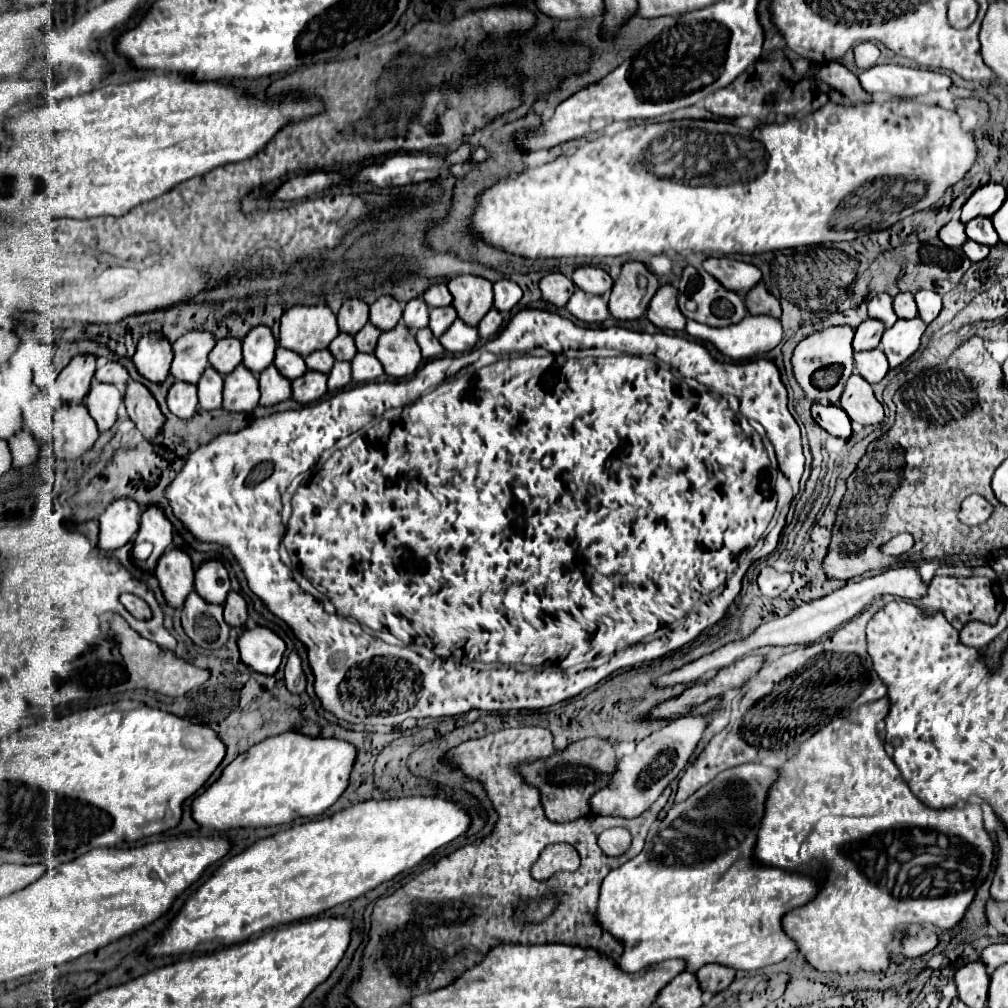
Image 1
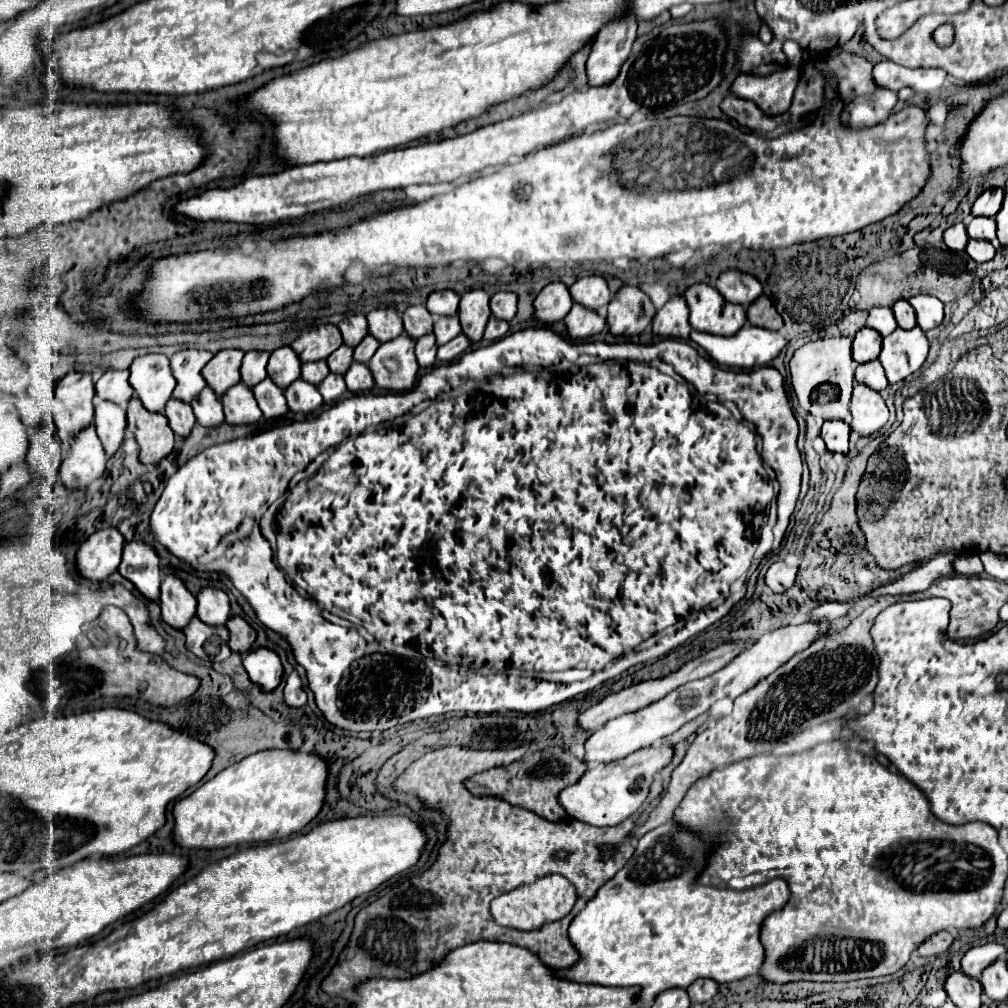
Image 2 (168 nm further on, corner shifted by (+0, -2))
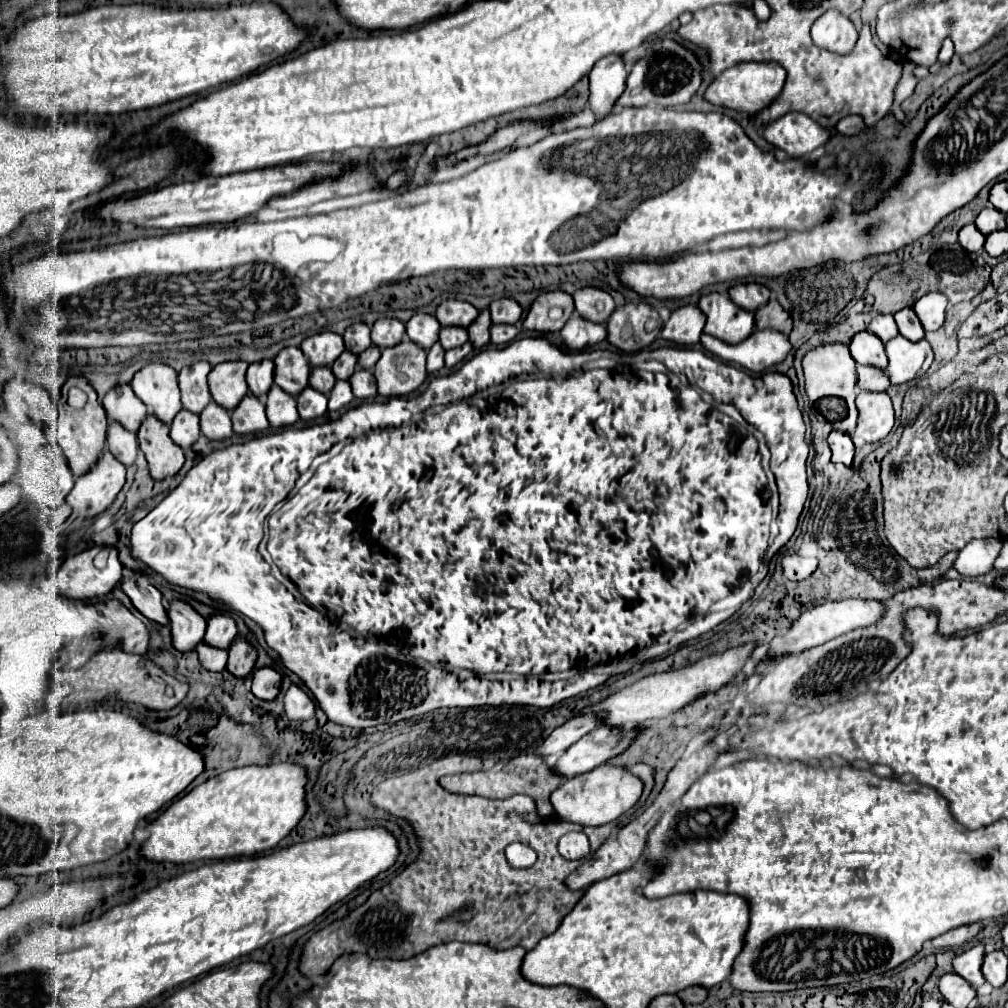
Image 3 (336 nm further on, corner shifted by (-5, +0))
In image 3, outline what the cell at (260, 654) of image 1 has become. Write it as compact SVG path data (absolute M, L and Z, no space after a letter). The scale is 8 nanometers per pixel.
M265 666L265 668L257 668L253 670L253 676L251 676L251 692L261 698L261 700L273 700L277 694L279 694L279 686L281 686L281 674L271 668L271 666Z

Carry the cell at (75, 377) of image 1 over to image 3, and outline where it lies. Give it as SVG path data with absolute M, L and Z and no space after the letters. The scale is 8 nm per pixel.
M71 376L71 378L65 382L65 386L63 386L63 398L67 398L67 390L69 390L71 386L81 388L81 390L87 394L89 400L87 400L85 408L81 408L81 410L75 410L75 408L71 408L71 406L67 406L67 404L59 404L57 442L59 442L61 450L63 450L63 454L67 456L67 462L69 462L71 472L73 472L75 476L81 476L81 474L85 474L85 470L89 470L89 468L97 462L97 458L99 458L99 454L101 454L101 450L103 450L103 446L105 446L107 418L105 418L105 410L103 410L101 402L97 400L97 392L93 390L93 386L89 384L89 380L87 380L85 376Z

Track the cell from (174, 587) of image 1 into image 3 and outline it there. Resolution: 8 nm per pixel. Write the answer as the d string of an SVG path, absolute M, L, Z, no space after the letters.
M175 598L169 602L167 616L173 634L173 646L177 650L193 650L193 646L197 646L197 642L203 640L207 622L197 610L193 610L191 604Z

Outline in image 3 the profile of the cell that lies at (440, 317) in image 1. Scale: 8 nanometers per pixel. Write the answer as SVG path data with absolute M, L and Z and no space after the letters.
M445 326L445 328L441 328L439 342L445 350L461 346L467 342L467 330L463 326Z

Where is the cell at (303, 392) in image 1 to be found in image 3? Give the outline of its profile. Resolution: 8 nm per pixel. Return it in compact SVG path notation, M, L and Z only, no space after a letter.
M307 386L301 394L297 394L297 410L303 420L319 418L327 412L327 396L323 392L317 392L315 388Z

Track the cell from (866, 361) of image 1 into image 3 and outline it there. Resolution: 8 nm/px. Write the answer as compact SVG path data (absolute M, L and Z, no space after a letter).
M857 366L857 386L859 390L869 392L885 392L889 388L889 378L885 370L873 366Z

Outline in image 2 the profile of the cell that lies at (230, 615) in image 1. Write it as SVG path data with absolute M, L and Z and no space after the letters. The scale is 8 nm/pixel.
M230 618L226 628L230 632L230 638L228 638L230 650L244 656L250 650L252 642L256 640L256 632L242 618Z

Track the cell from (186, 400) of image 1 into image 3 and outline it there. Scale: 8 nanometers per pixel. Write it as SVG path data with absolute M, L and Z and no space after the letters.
M179 410L177 416L171 422L171 438L175 444L181 444L183 448L189 448L197 442L201 430L199 430L199 416L189 410Z

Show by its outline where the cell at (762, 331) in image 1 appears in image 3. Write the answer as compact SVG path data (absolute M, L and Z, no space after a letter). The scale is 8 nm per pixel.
M755 330L739 344L727 344L709 334L701 334L701 344L721 360L737 362L751 372L763 372L783 362L791 350L789 338L777 330Z

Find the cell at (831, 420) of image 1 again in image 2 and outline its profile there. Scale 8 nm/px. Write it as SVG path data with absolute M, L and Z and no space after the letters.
M828 420L822 426L822 440L830 452L848 454L848 436L850 436L850 426L846 422Z

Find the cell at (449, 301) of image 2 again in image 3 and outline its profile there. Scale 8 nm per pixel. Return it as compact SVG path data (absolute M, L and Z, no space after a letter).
M443 300L435 312L441 326L465 326L465 328L473 322L477 314L479 314L477 308L473 308L469 302L463 300Z

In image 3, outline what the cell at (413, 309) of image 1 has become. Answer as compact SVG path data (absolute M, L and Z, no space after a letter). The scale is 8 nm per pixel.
M417 312L417 314L407 322L407 336L409 336L415 344L419 344L421 348L429 350L429 346L433 346L433 344L439 340L439 328L441 328L441 324L437 322L435 316Z

